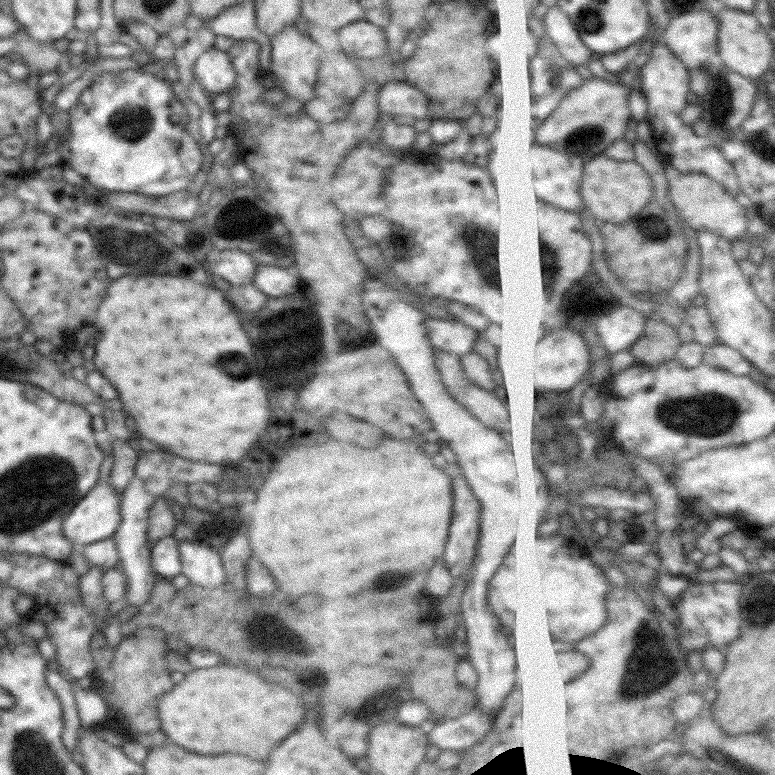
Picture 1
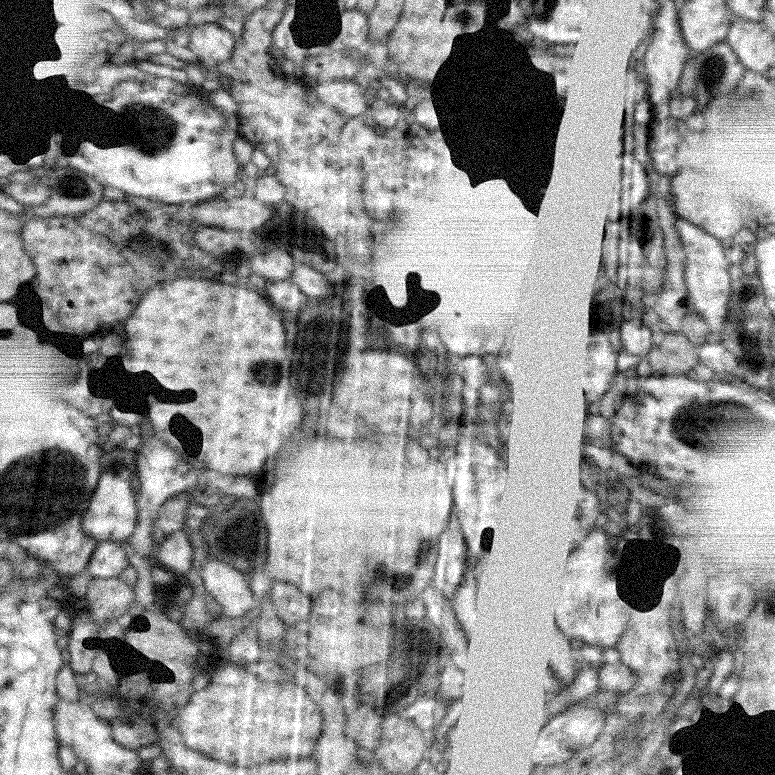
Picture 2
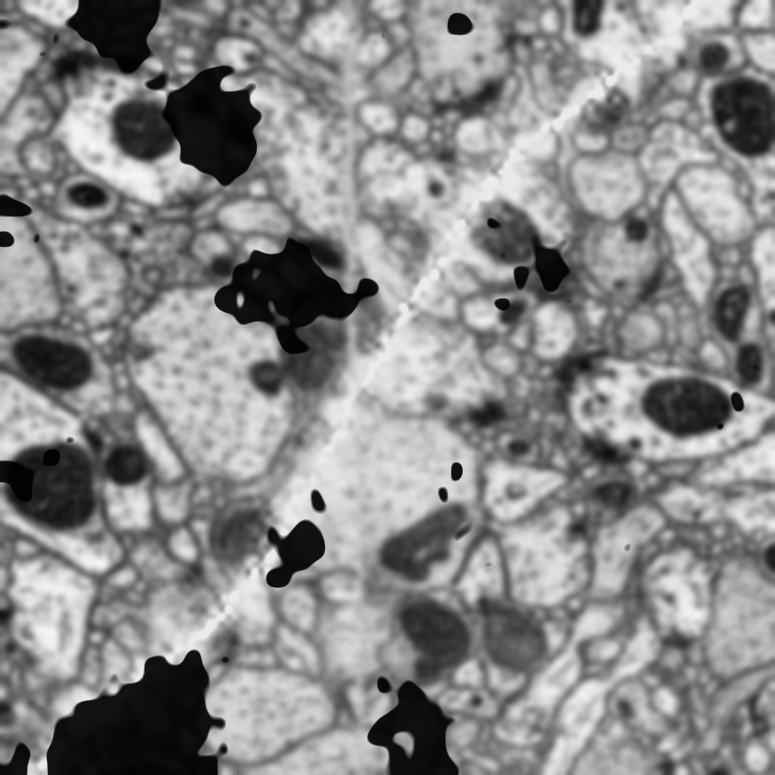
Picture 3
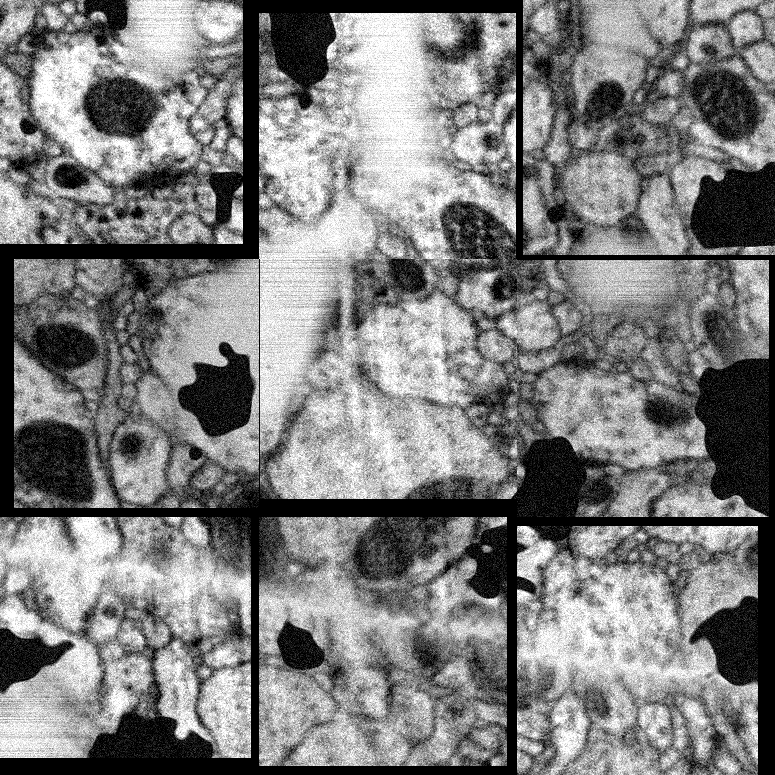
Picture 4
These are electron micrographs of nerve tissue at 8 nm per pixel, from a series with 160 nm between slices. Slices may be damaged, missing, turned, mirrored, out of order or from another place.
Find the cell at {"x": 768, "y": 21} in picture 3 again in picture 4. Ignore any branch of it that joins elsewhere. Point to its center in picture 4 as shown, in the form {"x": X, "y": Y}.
{"x": 748, "y": 27}

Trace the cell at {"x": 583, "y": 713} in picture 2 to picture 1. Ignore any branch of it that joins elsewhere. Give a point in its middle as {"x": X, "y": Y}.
{"x": 460, "y": 734}

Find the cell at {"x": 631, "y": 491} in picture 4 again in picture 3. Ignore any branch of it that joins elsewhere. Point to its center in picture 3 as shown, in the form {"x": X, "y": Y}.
{"x": 616, "y": 546}

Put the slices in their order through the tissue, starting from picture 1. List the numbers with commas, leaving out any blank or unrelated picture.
1, 2, 3, 4

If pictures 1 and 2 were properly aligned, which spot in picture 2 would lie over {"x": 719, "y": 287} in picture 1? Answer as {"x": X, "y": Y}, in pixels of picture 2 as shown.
{"x": 703, "y": 285}

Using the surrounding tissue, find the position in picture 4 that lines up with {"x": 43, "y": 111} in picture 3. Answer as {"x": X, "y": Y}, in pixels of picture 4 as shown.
{"x": 20, "y": 87}

